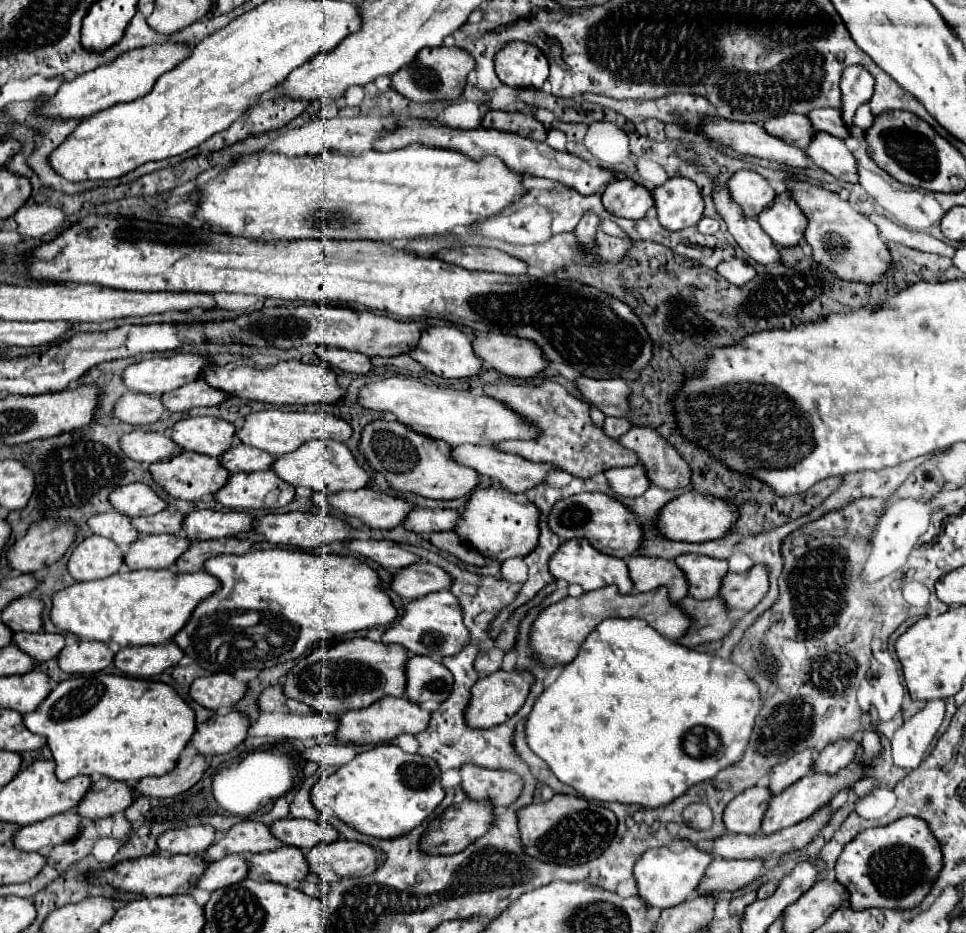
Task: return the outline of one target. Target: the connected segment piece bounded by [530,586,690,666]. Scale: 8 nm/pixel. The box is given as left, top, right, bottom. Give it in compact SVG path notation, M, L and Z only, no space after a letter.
M606 586L606 588L584 592L578 598L566 596L560 602L544 608L532 624L530 650L534 652L536 660L544 666L556 666L556 664L564 666L574 660L580 644L596 628L596 624L600 624L606 618L642 618L650 624L650 628L654 628L656 632L660 632L670 640L678 640L690 626L690 618L680 610L676 602L668 600L668 590L664 586L642 594L638 592L618 594L618 588Z

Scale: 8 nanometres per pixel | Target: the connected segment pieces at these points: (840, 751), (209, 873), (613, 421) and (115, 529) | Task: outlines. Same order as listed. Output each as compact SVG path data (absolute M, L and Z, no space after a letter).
M850 738L850 740L838 740L838 742L830 744L814 760L814 770L812 772L822 772L822 774L830 774L830 776L836 774L838 770L846 768L854 760L856 746L858 746L858 742L854 738Z
M234 854L234 856L226 856L222 860L218 860L218 862L212 862L194 888L212 892L218 888L232 886L232 884L244 880L246 876L248 876L246 854Z
M606 418L602 430L606 430L606 436L610 438L620 438L626 430L630 430L630 422L626 422L626 418Z
M116 510L92 516L88 520L88 528L96 536L110 538L120 548L128 548L128 544L132 544L138 538L138 532L134 532L134 526L130 524L130 518L120 514L120 512L116 512Z

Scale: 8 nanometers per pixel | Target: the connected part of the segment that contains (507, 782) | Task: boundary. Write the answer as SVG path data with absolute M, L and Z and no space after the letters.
M466 764L460 768L460 788L474 802L490 802L492 808L510 806L522 790L522 780L514 772L486 770Z

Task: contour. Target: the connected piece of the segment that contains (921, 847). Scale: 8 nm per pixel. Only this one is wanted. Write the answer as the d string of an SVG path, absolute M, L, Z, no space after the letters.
M900 818L888 826L880 828L868 828L860 832L852 842L848 842L842 850L842 854L836 860L834 872L836 880L848 890L848 904L854 910L866 910L866 908L914 908L922 902L922 898L930 892L932 882L936 880L938 872L942 870L942 852L940 844L926 826L926 822L918 818Z

